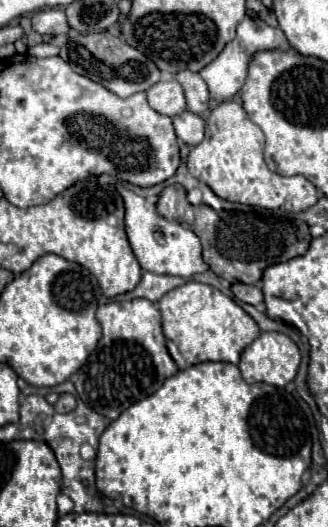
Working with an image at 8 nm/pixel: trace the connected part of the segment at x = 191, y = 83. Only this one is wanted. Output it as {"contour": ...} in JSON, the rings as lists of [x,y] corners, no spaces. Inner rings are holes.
{"contour":[[[182,70],[174,78],[184,88],[186,102],[188,102],[188,110],[194,112],[194,114],[204,114],[210,108],[210,96],[208,96],[208,86],[200,78],[200,74],[190,72],[190,70]]]}

